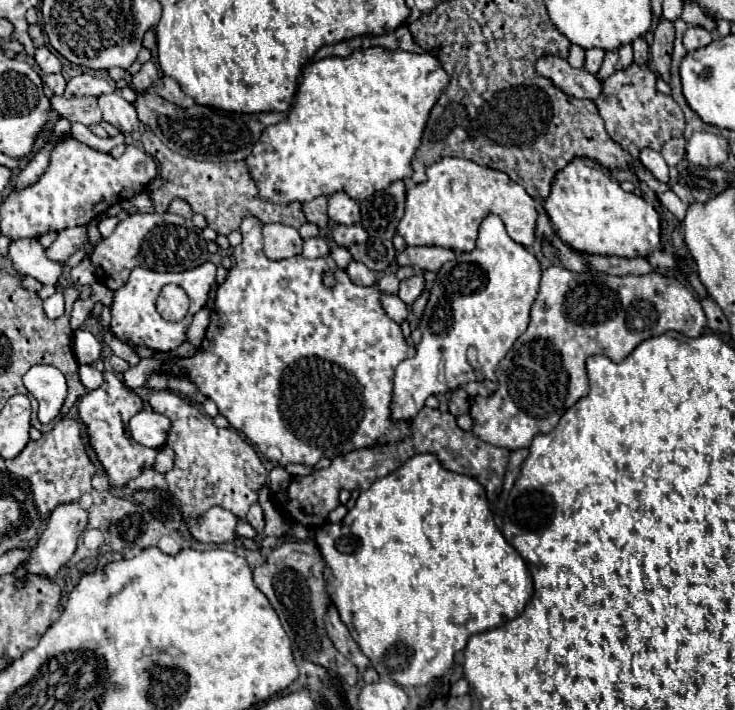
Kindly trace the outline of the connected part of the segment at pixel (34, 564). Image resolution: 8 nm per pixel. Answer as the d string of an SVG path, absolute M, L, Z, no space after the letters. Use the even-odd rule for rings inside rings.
M69 502L69 504L59 504L49 518L49 524L45 528L45 532L41 534L41 540L37 542L37 546L31 550L31 558L25 560L25 566L19 566L15 570L17 576L23 576L25 572L35 572L47 578L55 578L55 574L59 572L59 568L69 562L69 558L75 554L77 548L77 538L79 534L85 530L87 526L87 510L83 510L77 502Z

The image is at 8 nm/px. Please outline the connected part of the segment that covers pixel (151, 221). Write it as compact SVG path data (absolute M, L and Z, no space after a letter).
M133 214L117 224L115 232L105 238L93 250L95 274L101 284L111 290L119 290L127 284L133 268L141 266L153 272L185 272L193 270L209 260L207 242L201 236L201 230L193 226L191 220L185 220L177 214Z

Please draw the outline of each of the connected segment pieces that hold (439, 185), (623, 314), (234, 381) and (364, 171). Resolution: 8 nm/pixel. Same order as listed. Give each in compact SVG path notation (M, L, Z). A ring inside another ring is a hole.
M443 158L427 168L425 182L407 190L405 214L397 226L397 234L405 238L407 246L441 246L471 252L475 248L477 228L489 212L503 220L515 242L523 246L533 244L537 210L533 198L519 184L505 172L477 166L471 160Z
M549 266L547 270L543 270L543 278L541 278L541 290L539 290L539 296L535 298L533 302L533 308L531 308L531 322L529 322L529 328L515 340L513 348L507 352L507 356L499 362L497 366L497 382L499 382L499 388L487 396L487 398L473 398L471 402L471 418L473 418L473 432L489 442L489 444L497 444L497 446L505 446L509 450L517 450L517 448L527 448L533 440L533 436L537 434L545 434L545 432L551 432L559 418L565 414L567 408L571 408L581 396L587 396L589 392L589 378L587 378L587 368L585 368L585 360L593 354L605 354L607 358L611 358L613 362L621 362L625 356L629 356L629 352L633 352L633 348L641 342L641 340L647 340L649 336L659 336L661 332L669 332L669 330L677 330L685 336L701 336L703 332L707 332L707 318L705 318L705 312L699 304L699 300L675 278L675 276L665 276L665 274L659 274L659 272L651 272L651 274L643 274L643 276L635 276L635 274L625 274L625 276L609 276L609 274L603 274L603 272L571 272L563 266Z
M245 218L241 222L241 234L243 234L243 242L233 250L233 256L235 256L235 266L229 270L227 274L227 280L217 288L217 298L215 298L215 306L213 306L213 312L211 312L211 322L209 322L209 328L207 328L207 334L201 342L201 348L195 352L193 358L175 358L167 364L163 364L163 370L169 370L169 372L177 372L179 368L185 368L189 374L187 378L191 382L195 382L199 386L199 390L215 400L217 408L219 408L219 414L223 414L229 424L243 432L257 448L259 452L273 464L281 464L281 466L287 466L287 464L309 464L309 466L315 466L323 456L327 458L335 458L335 456L341 456L345 452L353 452L357 448L363 448L363 446L375 446L375 444L395 444L395 442L403 442L405 438L411 438L413 430L411 430L411 420L399 420L399 422L393 422L391 418L391 402L393 402L393 376L395 376L395 368L399 362L411 358L415 354L415 350L411 346L407 346L403 334L401 334L401 328L389 320L389 316L385 316L385 310L381 308L379 304L379 288L377 286L357 286L349 280L349 276L345 274L345 270L337 268L337 264L333 262L333 258L327 254L327 256L321 256L321 258L315 258L315 260L309 260L309 258L303 258L303 256L293 256L289 260L279 260L279 262L273 262L269 260L265 254L263 254L263 240L261 240L261 228L263 228L263 222L257 220L257 218ZM331 272L335 276L335 286L327 286L323 282L323 276Z
M381 46L357 48L347 58L329 56L329 58L323 58L319 62L309 64L303 70L303 80L299 84L299 90L297 90L297 96L295 96L295 106L291 108L289 116L283 122L265 128L265 132L261 134L261 138L257 140L257 144L253 146L251 156L245 160L247 166L249 166L249 172L253 176L253 180L257 182L259 196L263 200L269 200L269 202L289 204L289 202L309 202L309 200L313 200L317 196L331 196L333 192L341 190L341 192L347 192L353 200L365 200L373 192L385 190L395 180L407 180L407 178L411 178L413 176L411 160L413 160L413 156L415 156L415 152L417 152L417 148L421 144L421 134L425 130L429 112L435 106L435 102L441 96L441 92L445 90L445 86L449 84L449 80L451 80L451 76L443 70L443 64L441 64L441 60L435 54L429 54L429 52L415 54L415 52L405 52L405 50L387 50L387 48L381 48Z

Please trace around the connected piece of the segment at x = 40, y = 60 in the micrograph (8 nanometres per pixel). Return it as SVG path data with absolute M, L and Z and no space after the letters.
M45 46L37 48L33 60L41 68L43 74L59 74L61 72L61 60L49 48L45 48Z

